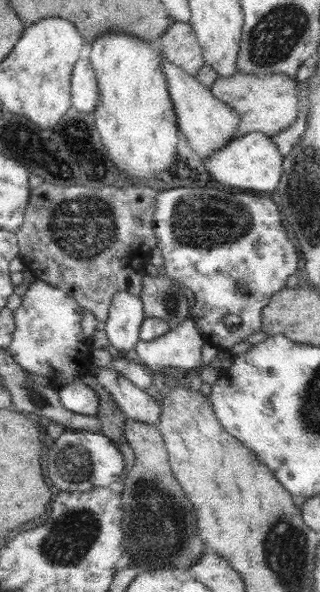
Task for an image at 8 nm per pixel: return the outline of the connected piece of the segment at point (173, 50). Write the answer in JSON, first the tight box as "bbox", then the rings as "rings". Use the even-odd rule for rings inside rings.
{"bbox":[157,21,205,75],"rings":[[[175,21],[160,37],[157,45],[166,59],[190,75],[198,75],[198,71],[204,67],[205,54],[201,42],[189,23]]]}

